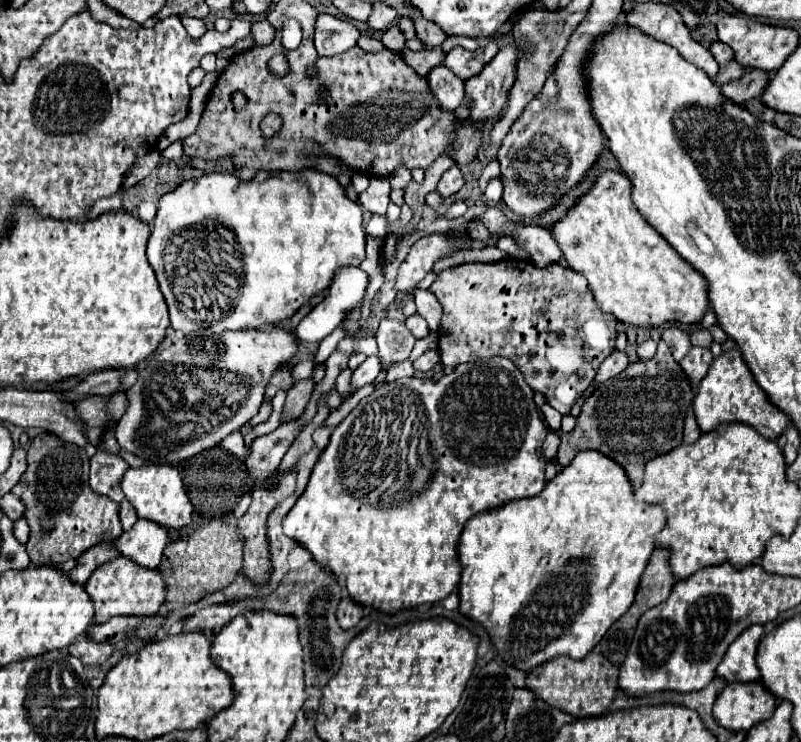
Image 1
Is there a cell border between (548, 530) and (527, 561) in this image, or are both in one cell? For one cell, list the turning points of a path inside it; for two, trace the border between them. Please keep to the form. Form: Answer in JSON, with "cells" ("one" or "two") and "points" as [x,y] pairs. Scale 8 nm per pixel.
{"cells":"one","points":[[537,546]]}

